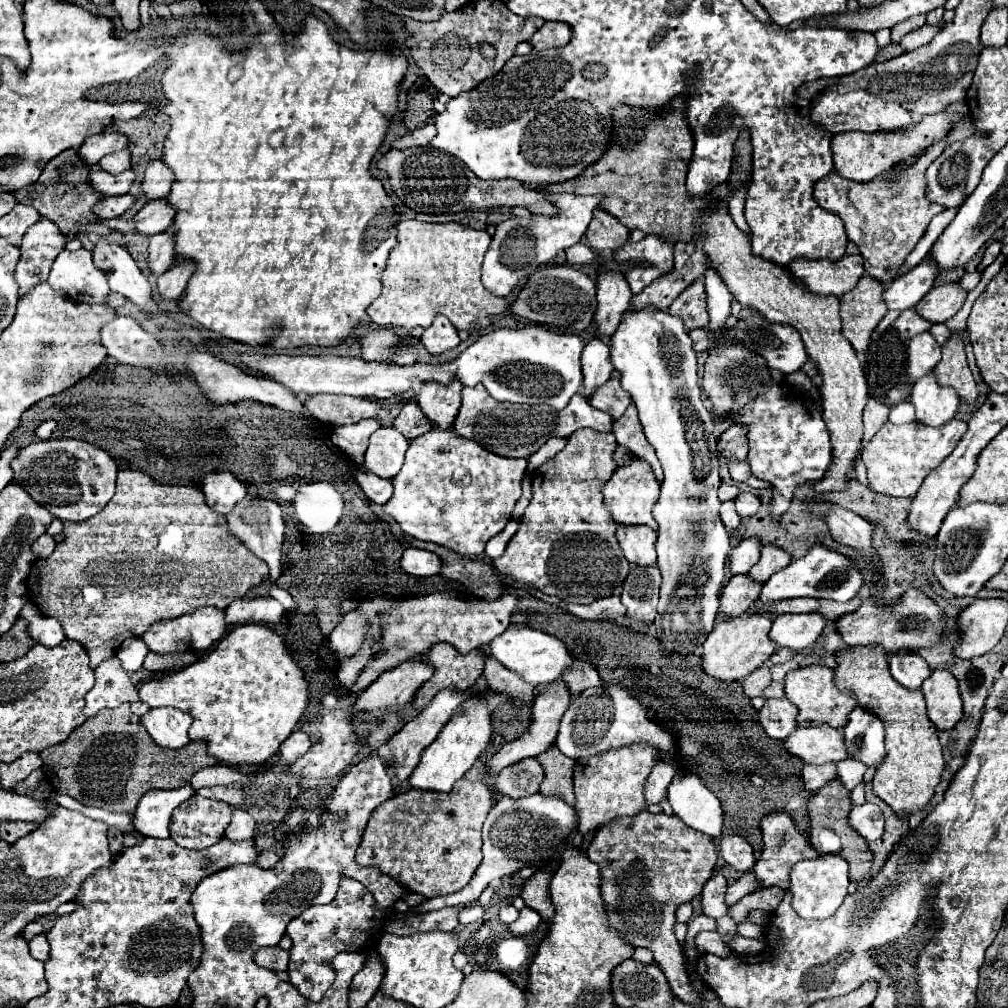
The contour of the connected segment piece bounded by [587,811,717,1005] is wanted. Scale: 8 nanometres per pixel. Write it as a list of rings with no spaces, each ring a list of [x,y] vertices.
[[[641,811],[633,817],[619,817],[599,827],[587,857],[599,865],[607,925],[615,929],[625,943],[645,947],[655,955],[671,991],[685,1003],[695,1003],[699,993],[689,985],[685,955],[675,939],[675,909],[701,893],[717,863],[717,849],[709,835],[687,827],[675,815],[653,815]]]

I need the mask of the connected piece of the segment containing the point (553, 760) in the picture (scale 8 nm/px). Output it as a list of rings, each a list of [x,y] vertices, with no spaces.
[[[551,745],[545,753],[537,757],[541,761],[541,767],[545,769],[545,781],[541,783],[541,791],[549,795],[557,795],[569,805],[575,805],[575,793],[573,793],[573,767],[575,761],[565,757],[557,745]]]

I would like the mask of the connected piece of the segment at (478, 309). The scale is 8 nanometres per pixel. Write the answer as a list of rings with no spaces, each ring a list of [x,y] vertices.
[[[405,219],[399,221],[399,245],[391,251],[387,269],[381,277],[383,291],[381,295],[369,305],[367,315],[375,325],[381,327],[397,327],[401,329],[401,335],[411,335],[413,327],[429,327],[433,317],[437,313],[449,317],[449,321],[457,329],[473,329],[475,319],[487,317],[487,315],[499,315],[507,311],[509,299],[491,295],[481,285],[481,263],[483,255],[491,243],[491,237],[487,231],[475,231],[471,227],[465,227],[463,223],[423,223],[417,219]]]

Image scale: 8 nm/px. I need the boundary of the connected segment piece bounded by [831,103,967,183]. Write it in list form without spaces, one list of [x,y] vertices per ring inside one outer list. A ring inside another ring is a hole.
[[[953,103],[953,105],[949,105],[949,109],[945,113],[939,113],[939,115],[933,115],[933,117],[925,117],[917,127],[913,127],[909,131],[893,131],[893,133],[881,133],[881,131],[879,133],[847,131],[847,133],[837,133],[831,139],[833,167],[845,179],[853,179],[853,181],[859,181],[859,183],[873,181],[879,173],[883,173],[891,165],[899,163],[899,161],[903,161],[907,157],[919,155],[929,145],[941,141],[947,135],[951,117],[955,113],[967,113],[967,105],[965,103]]]

